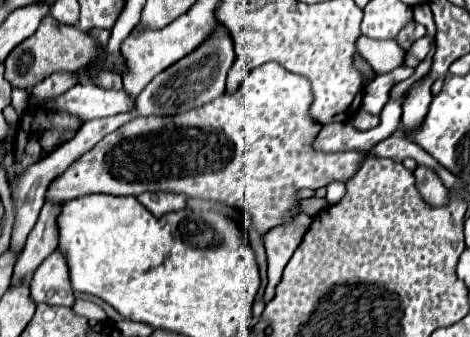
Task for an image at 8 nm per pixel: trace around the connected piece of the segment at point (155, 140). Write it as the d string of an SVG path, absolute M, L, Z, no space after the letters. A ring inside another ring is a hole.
M267 62L255 70L249 72L249 76L245 78L243 86L233 92L233 94L223 94L219 98L215 98L213 102L201 106L201 108L195 108L195 110L189 110L189 112L183 112L183 114L177 114L177 116L141 116L141 118L133 118L131 122L123 124L121 128L117 128L115 132L107 134L99 144L95 144L95 148L91 148L89 152L85 152L79 160L75 160L71 164L71 168L67 168L67 172L63 172L63 176L57 176L51 184L51 188L47 188L47 196L45 200L55 200L55 202L65 202L65 200L73 200L73 198L79 198L79 196L85 196L85 194L91 194L91 192L105 192L105 194L115 194L115 196L139 196L143 192L181 192L181 194L187 194L191 198L203 198L203 200L211 200L211 202L219 202L219 204L225 204L229 208L235 208L235 210L243 210L251 216L253 220L253 228L259 232L259 234L265 234L269 228L273 226L279 226L281 220L283 220L283 214L285 212L299 212L297 210L297 190L299 188L311 188L311 190L317 190L321 186L327 186L331 180L341 180L345 182L347 176L355 174L357 166L359 166L359 160L363 158L365 152L337 152L337 154L325 154L325 152L317 152L311 148L317 132L321 130L321 124L317 124L311 116L309 116L309 106L313 102L313 94L311 94L311 86L309 86L309 80L303 78L303 76L297 76L297 74L291 74L287 72L281 64L275 64L275 62Z

